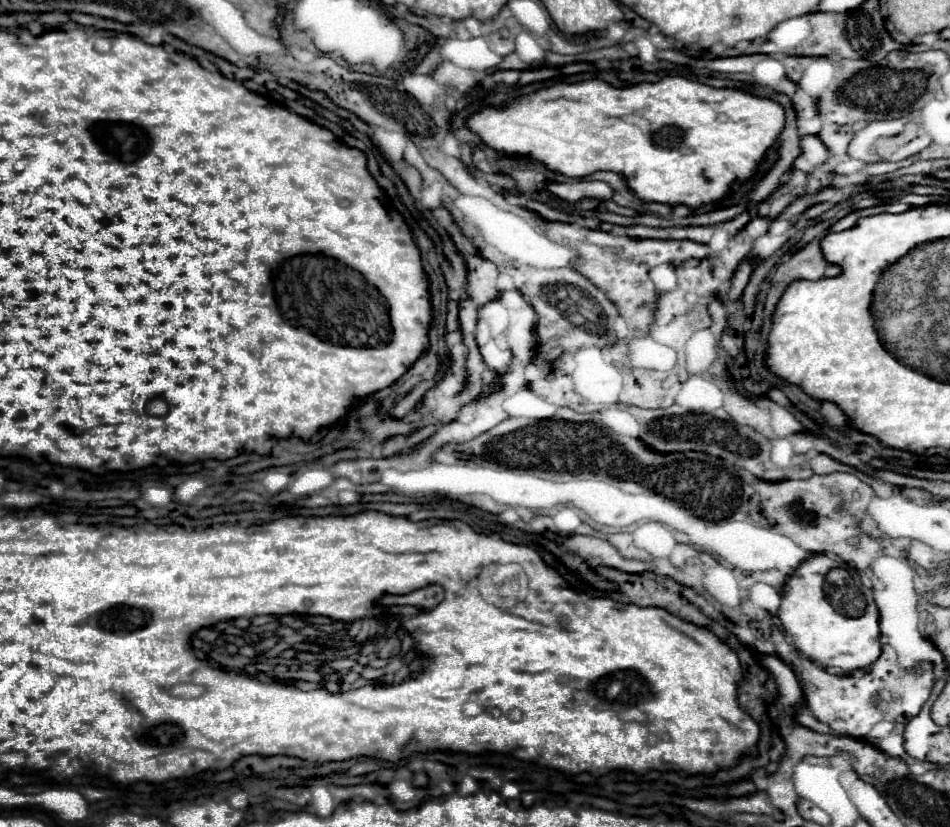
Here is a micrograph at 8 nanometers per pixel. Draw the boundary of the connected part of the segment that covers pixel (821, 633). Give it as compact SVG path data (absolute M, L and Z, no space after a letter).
M826 553L812 555L804 559L790 579L782 587L782 603L778 609L778 619L786 633L794 637L794 645L808 659L820 663L822 667L840 667L842 671L862 669L872 665L880 655L880 631L878 631L878 609L872 597L852 597L850 615L834 611L826 601L822 585L830 567L842 567L844 561L830 557Z

